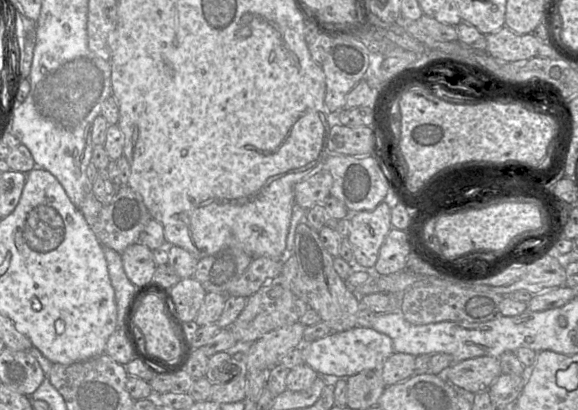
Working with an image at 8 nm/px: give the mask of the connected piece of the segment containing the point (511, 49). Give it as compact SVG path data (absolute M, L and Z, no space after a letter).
M506 26L485 35L486 51L493 57L504 61L520 61L538 56L542 42L531 33L517 34Z

